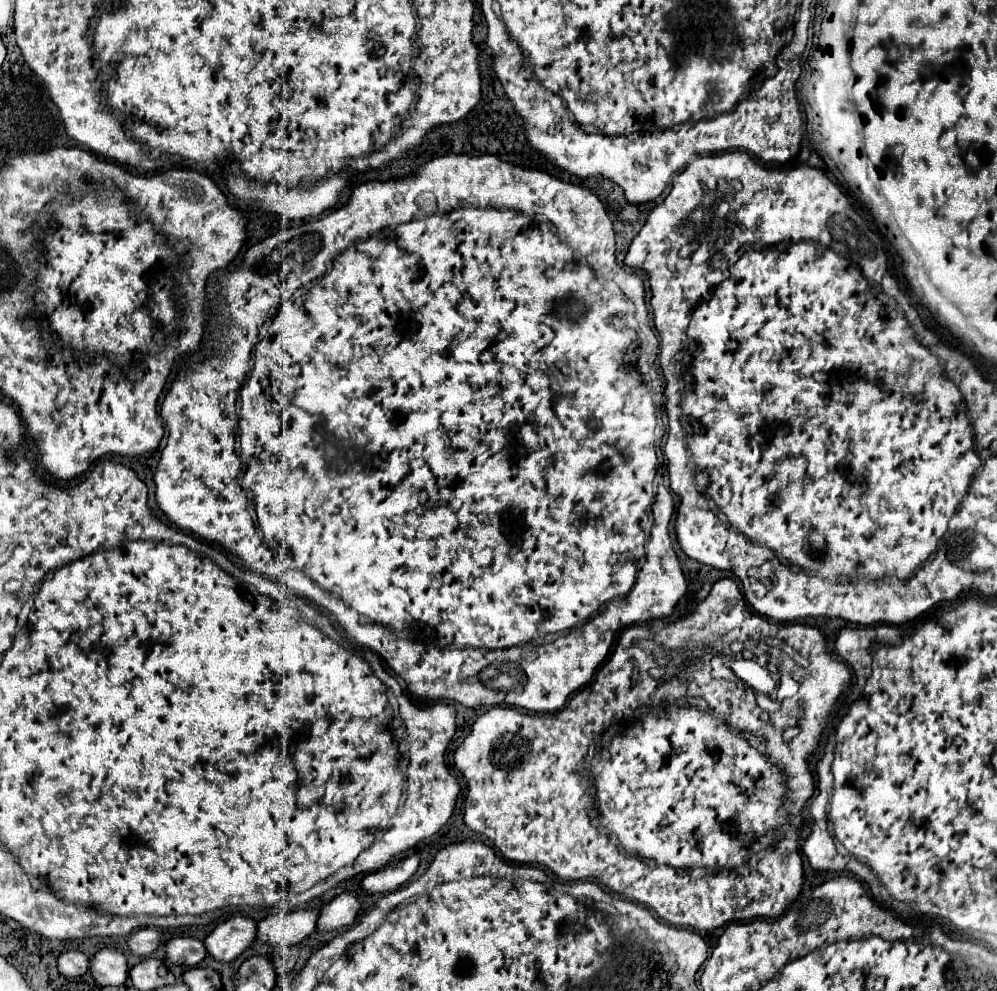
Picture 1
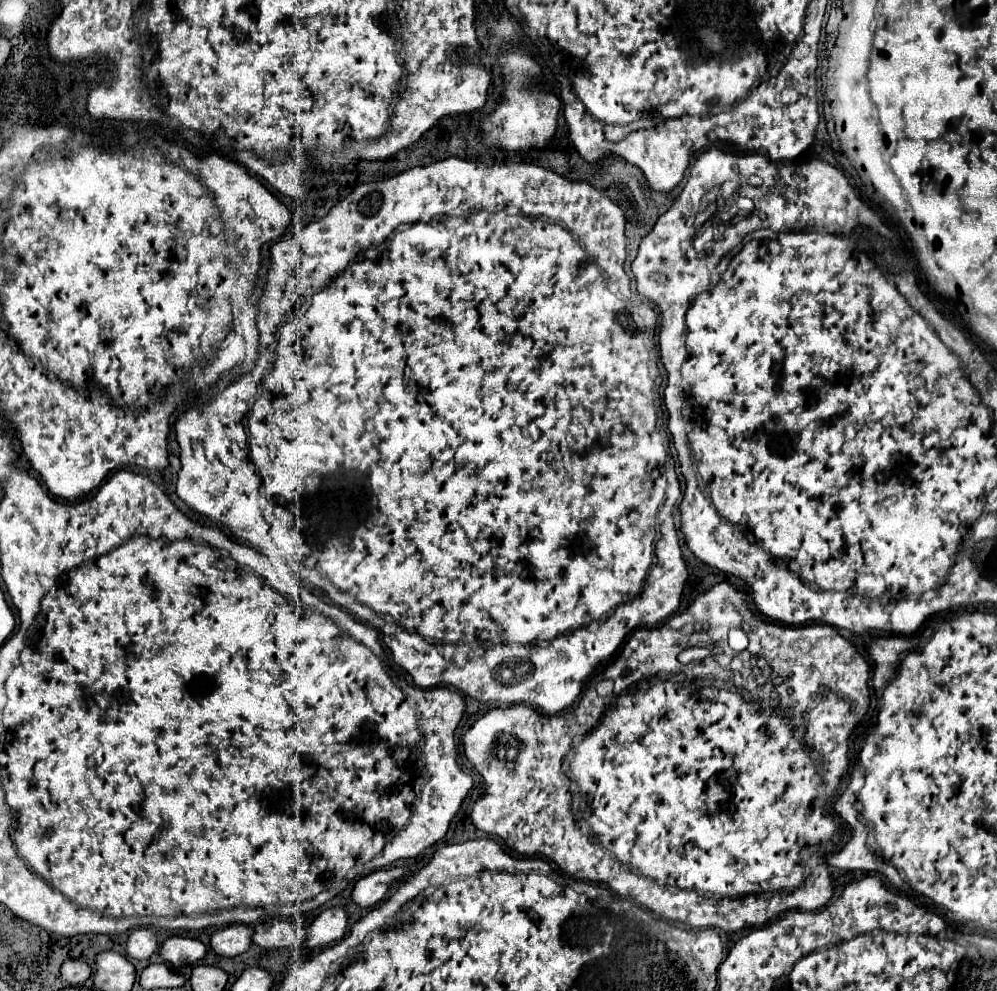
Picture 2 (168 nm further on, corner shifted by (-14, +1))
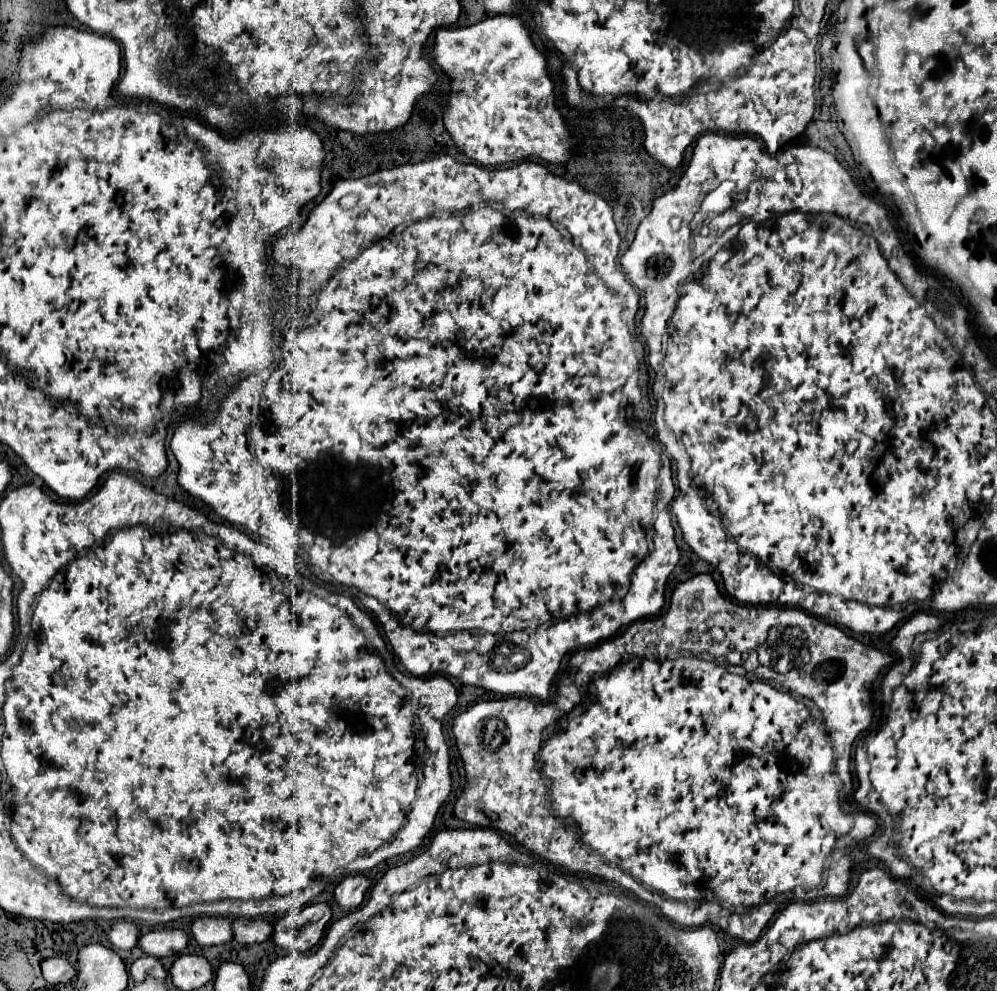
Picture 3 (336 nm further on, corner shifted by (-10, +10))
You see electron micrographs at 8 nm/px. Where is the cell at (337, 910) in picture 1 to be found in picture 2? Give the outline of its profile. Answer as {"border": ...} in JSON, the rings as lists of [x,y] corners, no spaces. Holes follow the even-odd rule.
{"border":[[[331,907],[321,911],[321,915],[317,915],[317,919],[305,929],[307,931],[307,939],[305,939],[305,947],[315,949],[315,947],[327,947],[339,939],[343,939],[347,929],[347,915],[341,907]]]}

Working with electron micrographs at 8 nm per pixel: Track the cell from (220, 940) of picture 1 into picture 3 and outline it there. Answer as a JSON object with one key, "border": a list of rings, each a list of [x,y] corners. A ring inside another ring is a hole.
{"border":[[[201,916],[191,924],[191,932],[199,946],[227,944],[229,940],[233,940],[233,918]]]}

